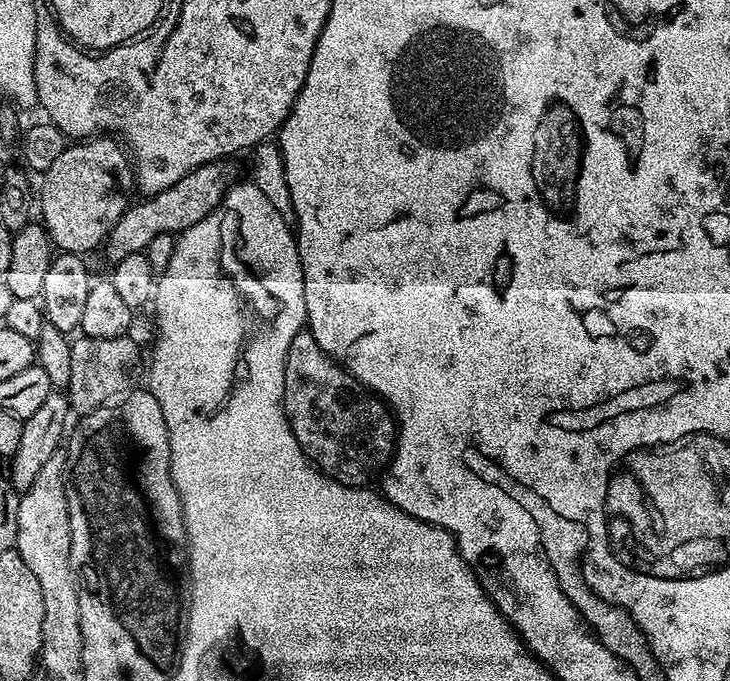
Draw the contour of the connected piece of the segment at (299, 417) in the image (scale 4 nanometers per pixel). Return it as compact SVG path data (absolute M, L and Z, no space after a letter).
M299 332L286 354L284 412L308 459L348 488L363 488L392 462L398 425L391 408L358 383L343 364L324 353L311 332Z

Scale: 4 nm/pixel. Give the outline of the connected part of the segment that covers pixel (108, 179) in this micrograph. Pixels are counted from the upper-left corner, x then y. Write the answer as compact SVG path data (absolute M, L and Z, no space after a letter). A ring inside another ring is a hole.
M104 134L87 142L76 142L66 146L58 159L42 174L44 180L38 188L38 216L42 221L53 245L60 252L89 254L96 247L103 245L108 238L108 231L118 222L125 208L129 207L128 191L134 188L134 168L130 163L129 153L119 139Z

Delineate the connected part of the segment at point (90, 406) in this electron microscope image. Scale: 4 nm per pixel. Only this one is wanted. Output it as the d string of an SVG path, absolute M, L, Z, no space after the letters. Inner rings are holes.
M81 335L71 341L70 382L66 389L68 407L77 417L94 414L94 410L106 410L118 406L141 387L146 372L145 353L130 338L90 338Z

